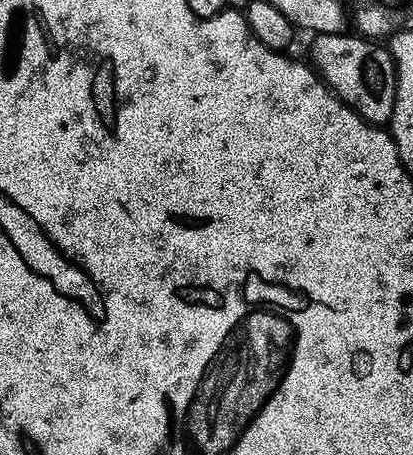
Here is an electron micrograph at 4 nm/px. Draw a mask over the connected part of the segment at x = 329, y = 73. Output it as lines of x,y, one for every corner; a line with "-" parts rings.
351,32
315,34
312,39
310,65
326,82
332,94
340,98
346,106
357,111
372,126
386,127
390,123
391,113
395,107
395,61
391,58
390,49
386,45
376,44
374,41
356,36

